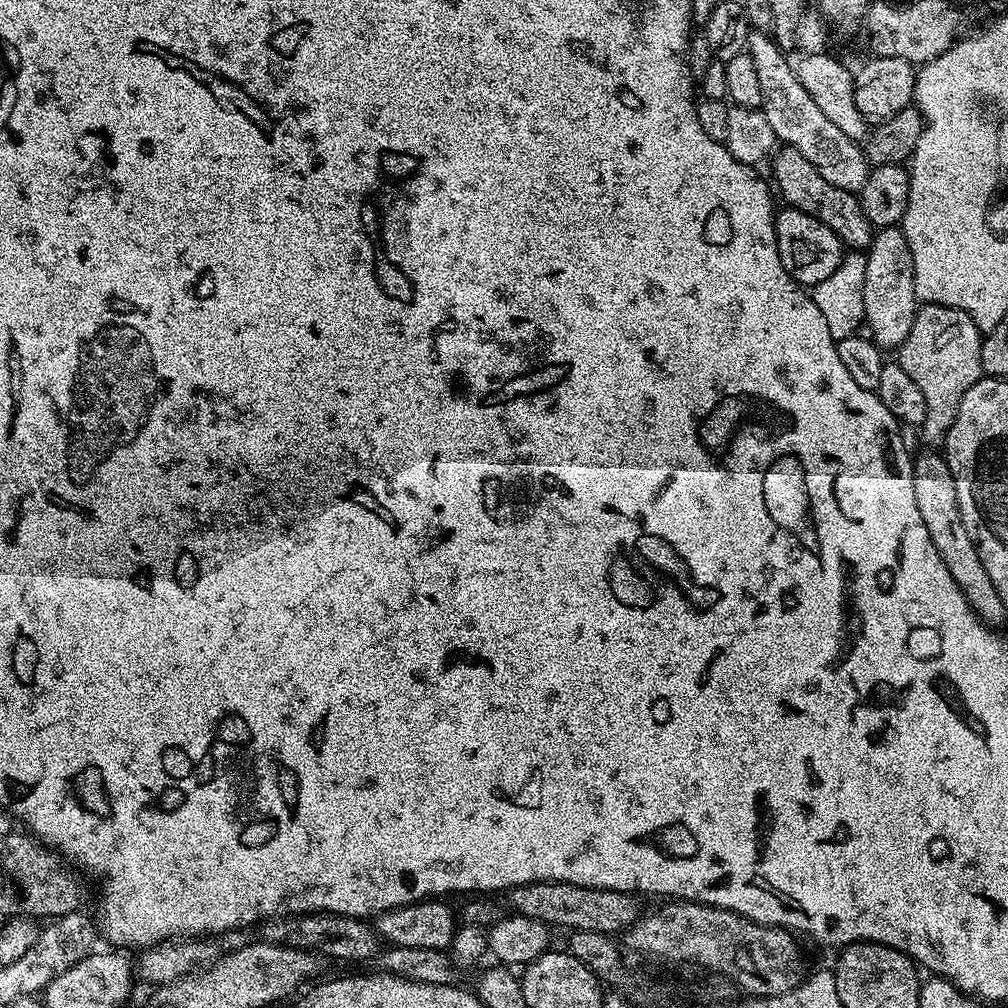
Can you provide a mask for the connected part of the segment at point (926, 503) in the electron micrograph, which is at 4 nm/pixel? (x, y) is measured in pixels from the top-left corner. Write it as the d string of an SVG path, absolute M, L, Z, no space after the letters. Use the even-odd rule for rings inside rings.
M936 450L915 453L912 461L912 477L914 478L914 502L918 502L918 514L922 514L922 522L930 534L930 542L938 549L944 568L950 570L954 582L958 582L958 590L970 602L978 619L989 626L1000 626L1006 616L1002 606L1002 598L998 598L998 590L994 590L994 582L990 582L990 574L986 574L986 566L982 566L982 558L978 558L978 550L966 534L966 522L962 522L962 510L958 506L958 486L954 486L954 474L950 474L950 466L943 455Z

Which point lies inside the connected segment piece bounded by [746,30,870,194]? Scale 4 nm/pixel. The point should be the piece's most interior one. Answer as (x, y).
(797, 123)

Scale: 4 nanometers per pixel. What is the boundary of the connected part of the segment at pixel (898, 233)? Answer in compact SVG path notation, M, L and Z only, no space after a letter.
M903 227L879 229L873 235L872 243L868 245L866 255L866 282L862 286L864 322L870 324L873 331L872 341L881 350L896 350L906 334L910 334L910 326L914 326L918 307L914 290L914 258L910 254Z

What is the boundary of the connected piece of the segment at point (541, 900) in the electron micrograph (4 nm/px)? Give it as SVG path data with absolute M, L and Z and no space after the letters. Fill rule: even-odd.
M547 880L541 884L523 884L511 889L506 896L506 904L515 915L541 920L556 928L568 928L572 932L603 932L605 934L623 933L638 917L642 907L631 892L602 890L574 886L557 880ZM556 927L556 928L555 928Z

